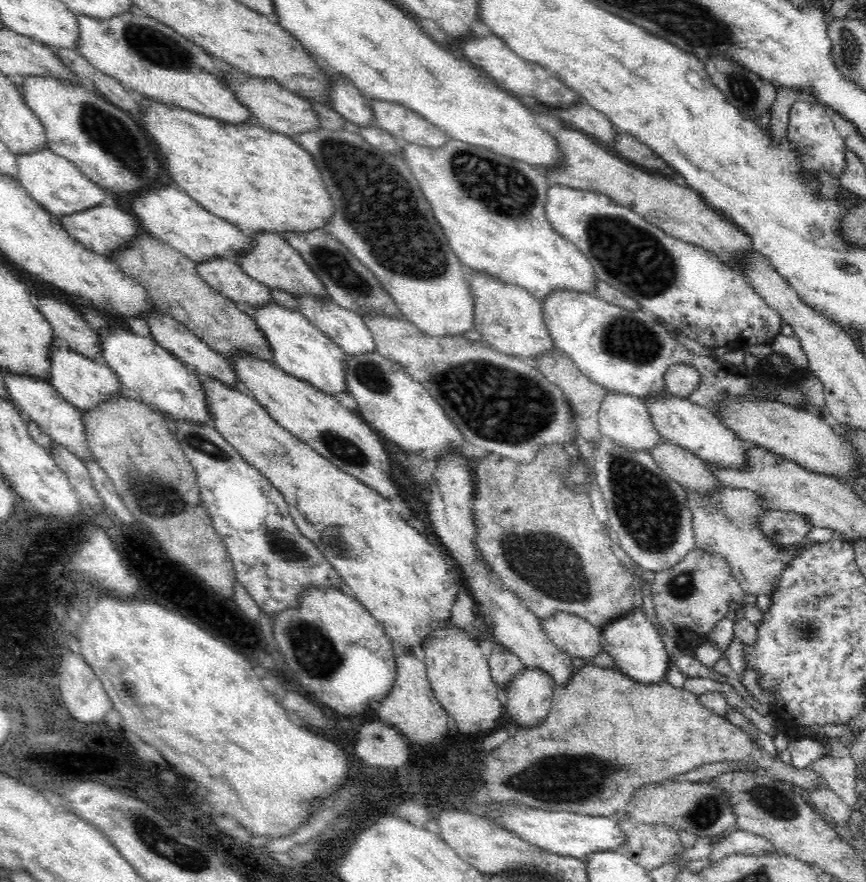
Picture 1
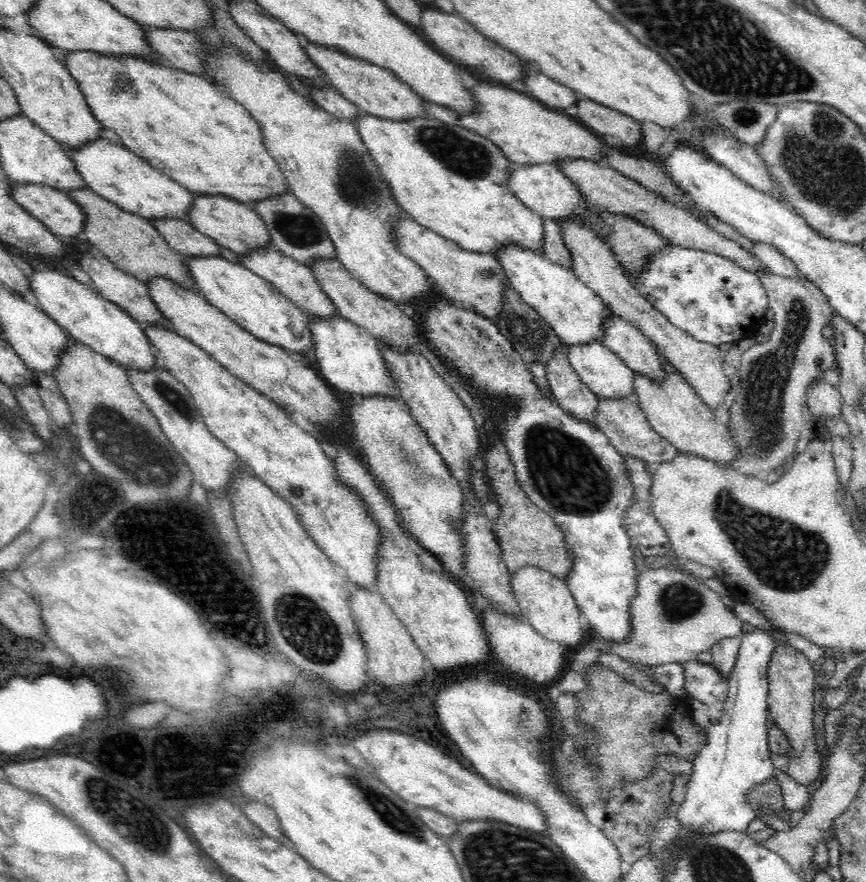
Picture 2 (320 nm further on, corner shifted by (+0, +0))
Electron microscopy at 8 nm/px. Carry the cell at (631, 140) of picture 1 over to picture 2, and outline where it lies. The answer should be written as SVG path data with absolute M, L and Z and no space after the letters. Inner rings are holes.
M577 97L577 116L586 128L613 144L636 147L642 143L642 129L632 117L592 99Z

